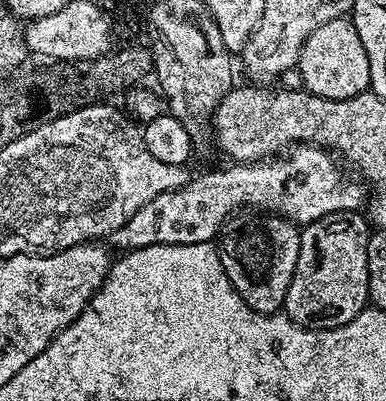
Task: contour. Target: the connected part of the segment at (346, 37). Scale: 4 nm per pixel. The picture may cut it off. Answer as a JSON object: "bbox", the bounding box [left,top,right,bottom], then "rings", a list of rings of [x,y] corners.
{"bbox":[296,17,370,100],"rings":[[[345,17],[320,24],[320,28],[304,40],[304,48],[300,48],[296,74],[302,77],[301,85],[316,96],[344,100],[367,93],[370,90],[368,52],[364,52],[364,44],[360,44],[360,32],[356,32],[353,21]]]}

